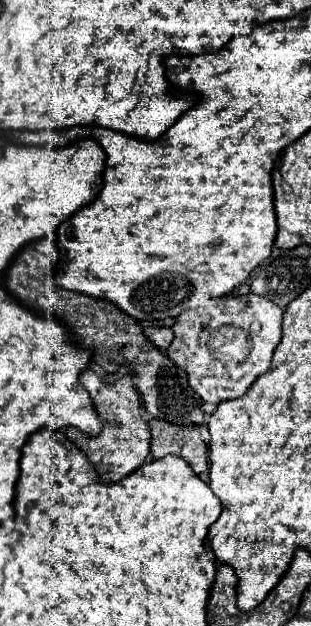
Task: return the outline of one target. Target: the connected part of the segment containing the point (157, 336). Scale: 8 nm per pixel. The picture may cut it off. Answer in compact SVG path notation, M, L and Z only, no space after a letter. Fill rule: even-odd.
M147 327L143 331L147 335L147 339L151 339L151 343L155 343L155 347L159 347L161 351L165 351L171 341L173 341L173 331L169 327Z

